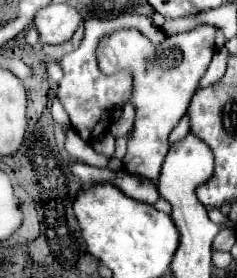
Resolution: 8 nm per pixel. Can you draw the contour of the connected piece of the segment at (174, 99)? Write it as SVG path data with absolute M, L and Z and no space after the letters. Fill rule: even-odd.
M198 25L192 31L166 37L166 43L162 45L164 51L154 47L134 29L116 31L100 41L96 55L102 73L108 75L128 69L134 75L132 103L136 107L136 121L132 127L128 151L122 159L124 169L130 175L144 177L152 183L158 181L164 157L168 153L168 135L178 125L180 117L186 113L190 99L198 89L198 81L202 79L212 61L216 49L214 35L216 29L212 25Z

